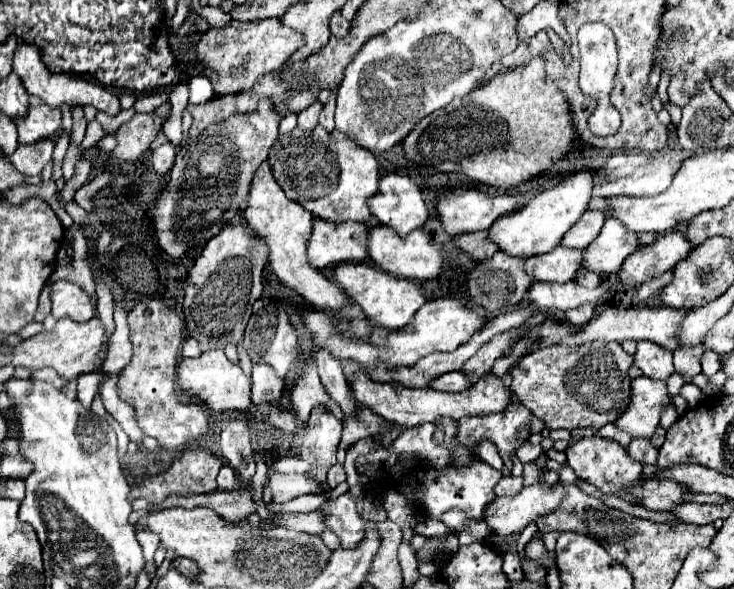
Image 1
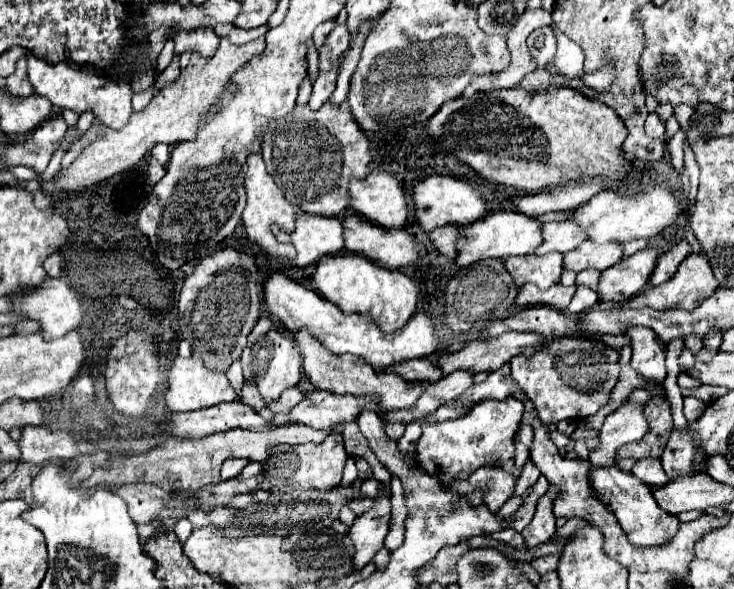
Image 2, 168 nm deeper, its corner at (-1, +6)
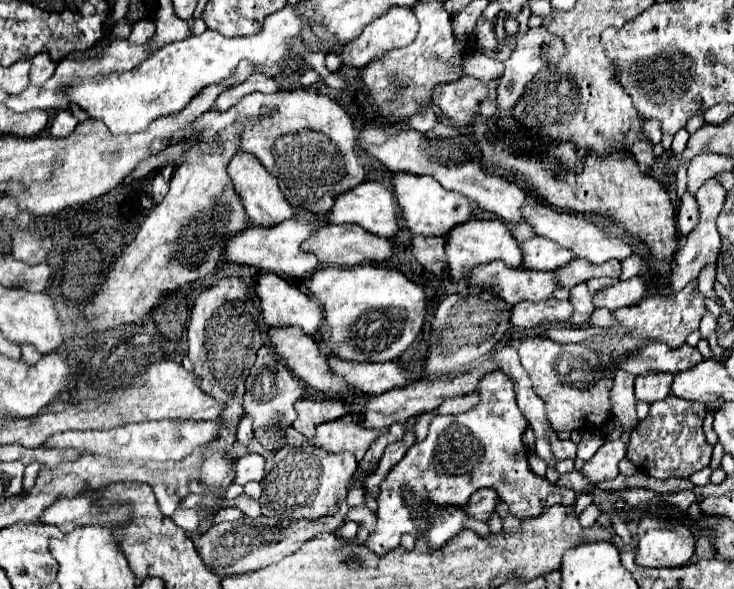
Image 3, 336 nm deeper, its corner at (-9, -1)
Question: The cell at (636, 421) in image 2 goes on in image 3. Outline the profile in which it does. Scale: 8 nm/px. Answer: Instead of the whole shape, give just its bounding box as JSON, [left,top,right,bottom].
[582,439,628,483]

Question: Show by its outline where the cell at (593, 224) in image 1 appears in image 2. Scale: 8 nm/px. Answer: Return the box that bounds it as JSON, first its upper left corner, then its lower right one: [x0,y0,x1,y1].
[534,220,584,256]

